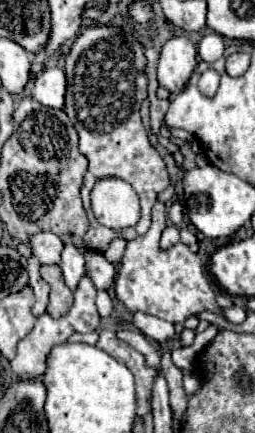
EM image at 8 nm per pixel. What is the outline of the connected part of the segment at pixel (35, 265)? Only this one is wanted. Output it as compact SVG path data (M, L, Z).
M29 257L29 287L33 289L35 293L35 305L33 305L33 315L39 317L45 313L47 309L47 303L49 303L49 285L41 279L39 275L39 259L37 257Z

